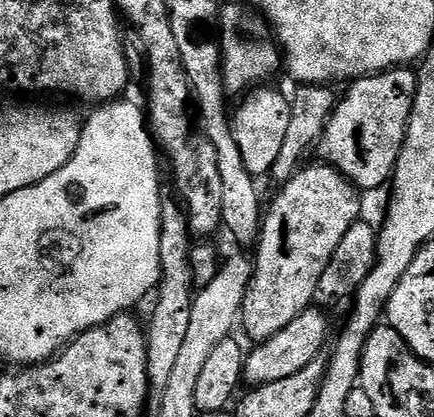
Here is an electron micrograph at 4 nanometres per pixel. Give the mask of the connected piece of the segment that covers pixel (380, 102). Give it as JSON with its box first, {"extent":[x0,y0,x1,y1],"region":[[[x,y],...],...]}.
{"extent":[316,66,418,193],"region":[[[410,66],[391,68],[389,72],[378,72],[375,76],[363,76],[347,88],[350,89],[346,97],[335,103],[334,115],[318,139],[316,152],[363,193],[385,189],[391,183],[410,125],[414,94],[418,91],[415,69]]]}

